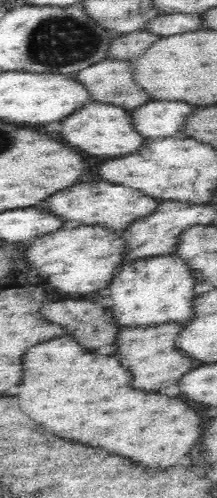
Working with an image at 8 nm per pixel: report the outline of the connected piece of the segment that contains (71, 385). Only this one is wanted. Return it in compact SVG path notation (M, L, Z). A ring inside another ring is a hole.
M52 339L48 343L36 345L22 355L22 381L18 385L16 395L20 411L32 421L36 421L42 429L54 433L58 439L68 439L88 447L104 449L148 471L172 467L186 453L190 453L190 447L200 439L200 417L178 399L170 399L166 395L146 395L142 391L130 389L126 383L114 387L112 371L118 369L120 363L114 357L102 357L80 351L80 347L76 347L76 343L68 343L68 339Z

